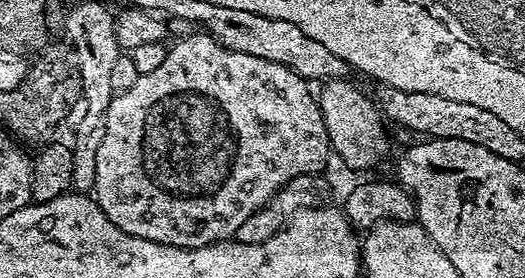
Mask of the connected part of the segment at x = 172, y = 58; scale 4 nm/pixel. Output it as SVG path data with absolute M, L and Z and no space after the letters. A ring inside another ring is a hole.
M200 31L184 41L168 48L161 67L154 68L148 74L141 74L131 87L123 93L115 93L107 108L107 118L103 121L103 138L97 147L95 164L95 187L93 196L99 202L101 211L121 231L134 237L149 239L153 243L172 245L182 249L196 249L206 245L215 245L219 241L234 238L235 232L269 200L289 179L297 175L322 174L327 165L327 157L332 156L331 140L327 137L323 116L319 110L316 94L311 93L312 86L289 67L273 63L269 59L257 59L257 55L241 55L241 51L226 49L210 33Z

